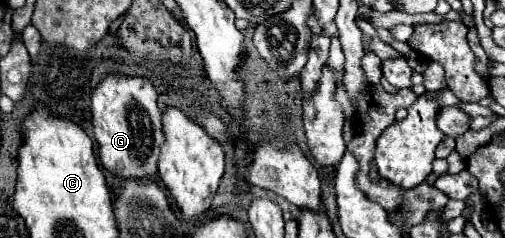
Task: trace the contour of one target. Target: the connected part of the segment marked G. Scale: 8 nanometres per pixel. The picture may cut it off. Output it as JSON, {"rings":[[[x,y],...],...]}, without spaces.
{"rings":[[[106,73],[92,91],[92,125],[94,137],[100,145],[102,165],[118,177],[152,177],[158,171],[160,145],[164,143],[158,93],[148,77],[128,77],[120,73]]]}

